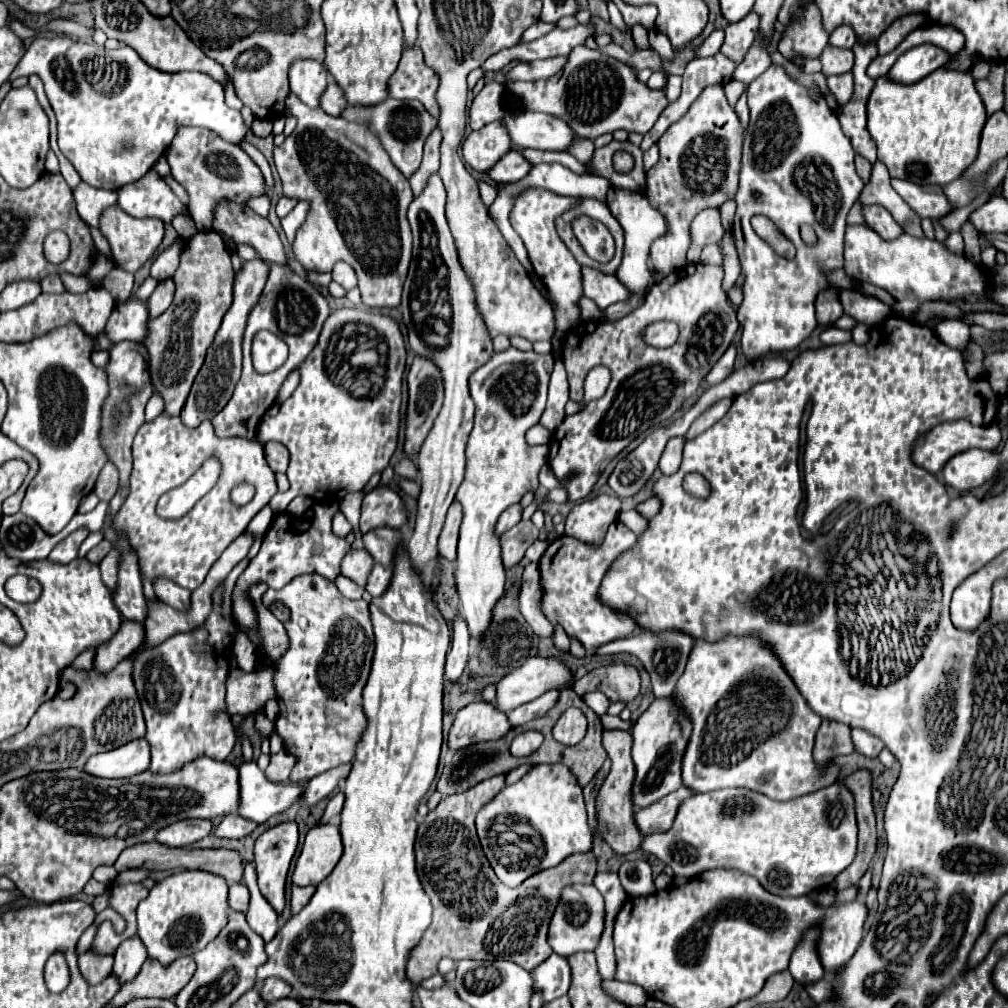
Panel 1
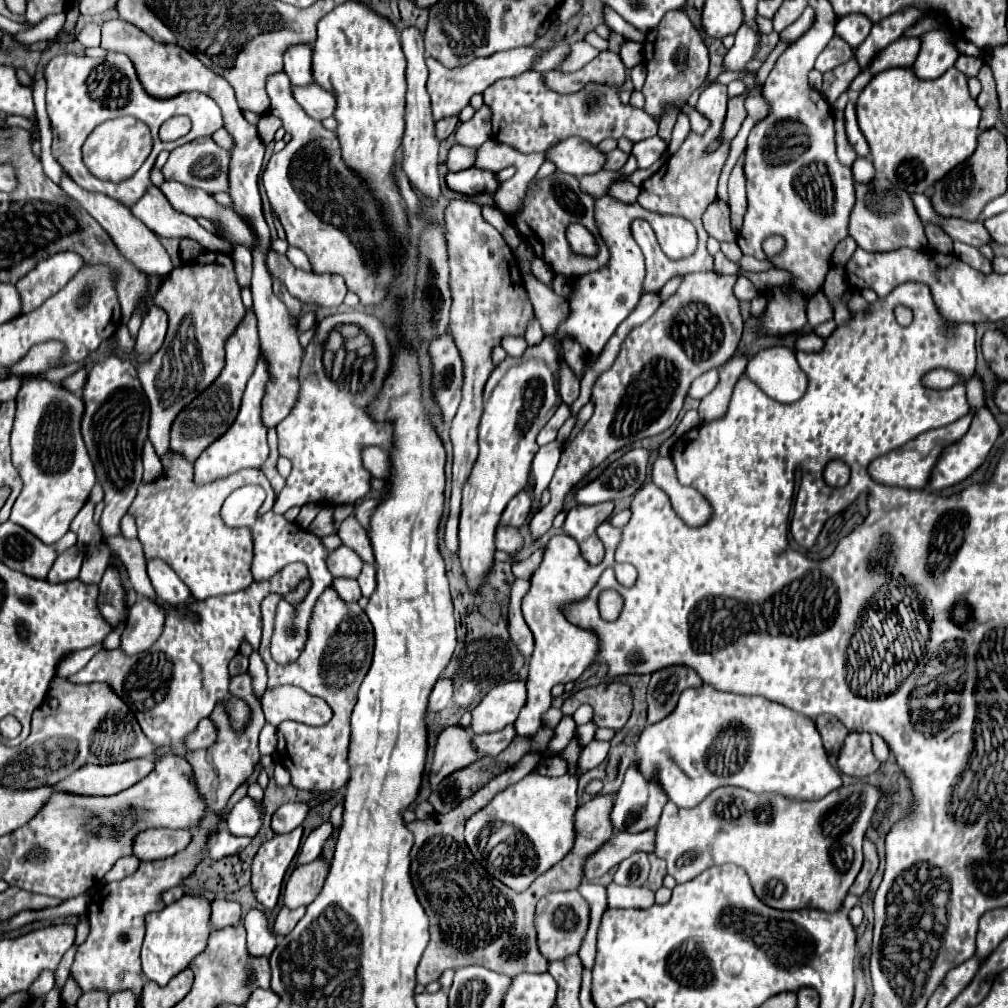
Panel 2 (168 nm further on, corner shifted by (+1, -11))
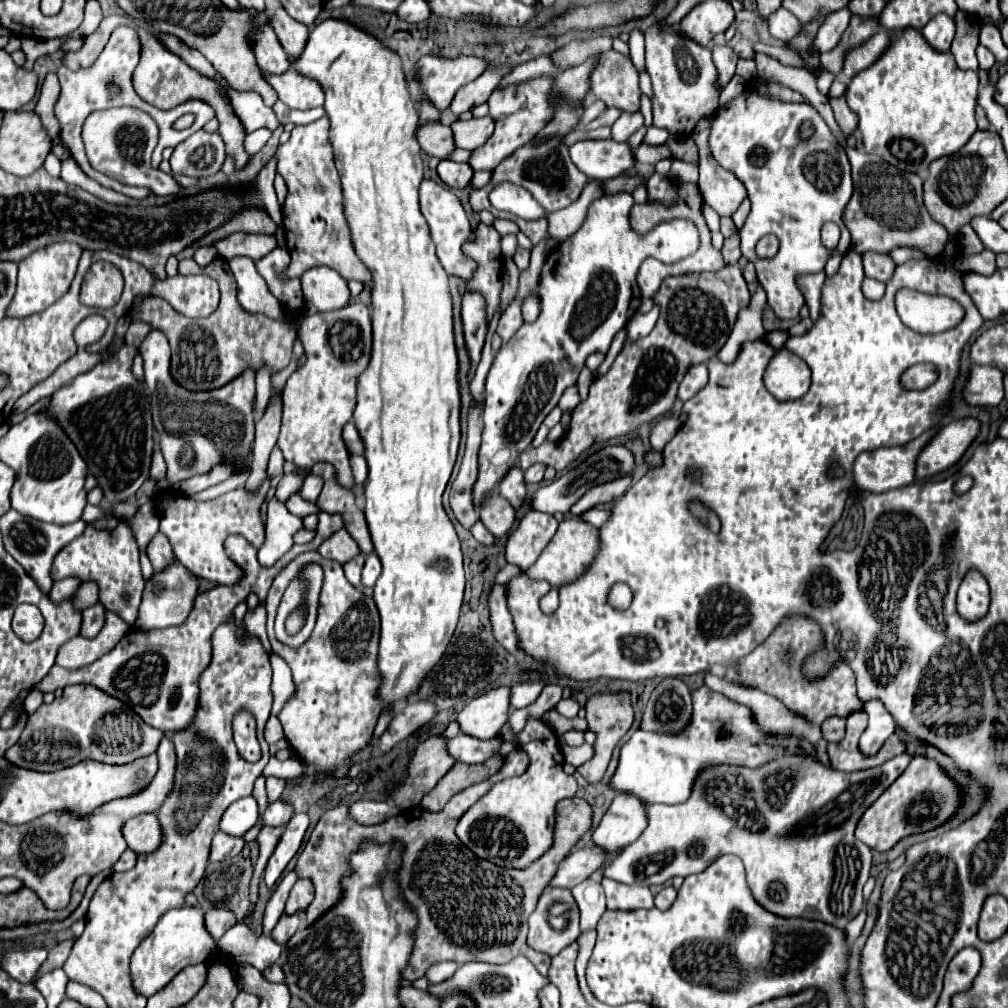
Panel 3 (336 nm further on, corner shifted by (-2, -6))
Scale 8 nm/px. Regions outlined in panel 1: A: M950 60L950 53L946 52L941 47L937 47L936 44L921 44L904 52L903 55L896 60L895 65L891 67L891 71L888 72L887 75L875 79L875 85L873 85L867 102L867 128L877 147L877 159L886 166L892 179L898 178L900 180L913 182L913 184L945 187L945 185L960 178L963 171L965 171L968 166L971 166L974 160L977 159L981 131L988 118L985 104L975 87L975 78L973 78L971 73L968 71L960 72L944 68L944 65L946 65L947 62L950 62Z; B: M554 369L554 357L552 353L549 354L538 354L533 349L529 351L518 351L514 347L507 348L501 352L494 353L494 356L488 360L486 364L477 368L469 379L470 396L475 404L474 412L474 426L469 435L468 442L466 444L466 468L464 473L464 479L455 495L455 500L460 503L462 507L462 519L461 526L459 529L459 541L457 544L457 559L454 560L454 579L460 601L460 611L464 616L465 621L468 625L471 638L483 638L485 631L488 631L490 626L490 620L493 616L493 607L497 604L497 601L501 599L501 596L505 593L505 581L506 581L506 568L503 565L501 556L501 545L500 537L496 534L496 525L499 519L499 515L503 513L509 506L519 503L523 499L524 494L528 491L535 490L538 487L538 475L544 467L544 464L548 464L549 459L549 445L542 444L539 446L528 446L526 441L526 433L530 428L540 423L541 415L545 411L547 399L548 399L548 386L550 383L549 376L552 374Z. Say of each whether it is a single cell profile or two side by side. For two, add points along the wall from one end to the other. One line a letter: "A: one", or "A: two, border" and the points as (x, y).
A: two, border (943, 66), (931, 71), (913, 83), (902, 83), (886, 75)
B: one

